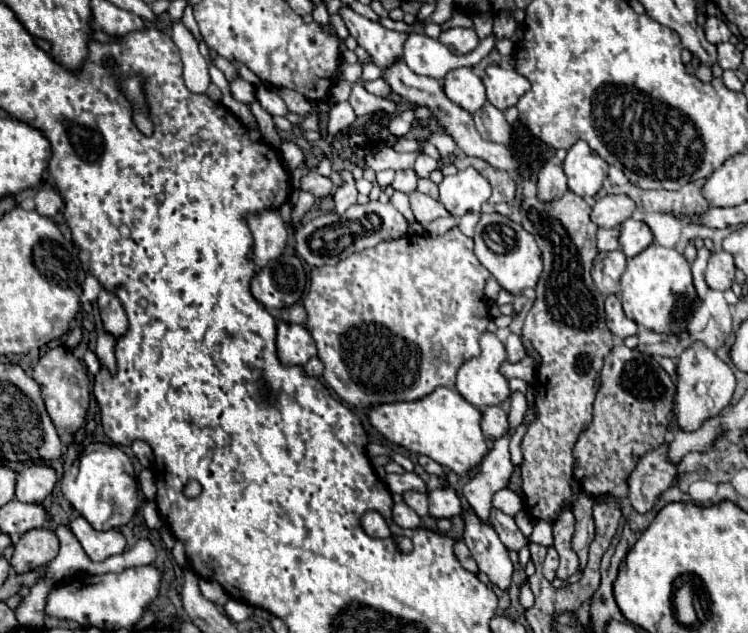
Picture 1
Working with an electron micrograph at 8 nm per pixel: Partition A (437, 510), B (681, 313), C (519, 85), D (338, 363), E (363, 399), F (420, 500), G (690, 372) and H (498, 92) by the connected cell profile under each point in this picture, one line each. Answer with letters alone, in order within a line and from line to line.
A
B
C H
D E
F
G

